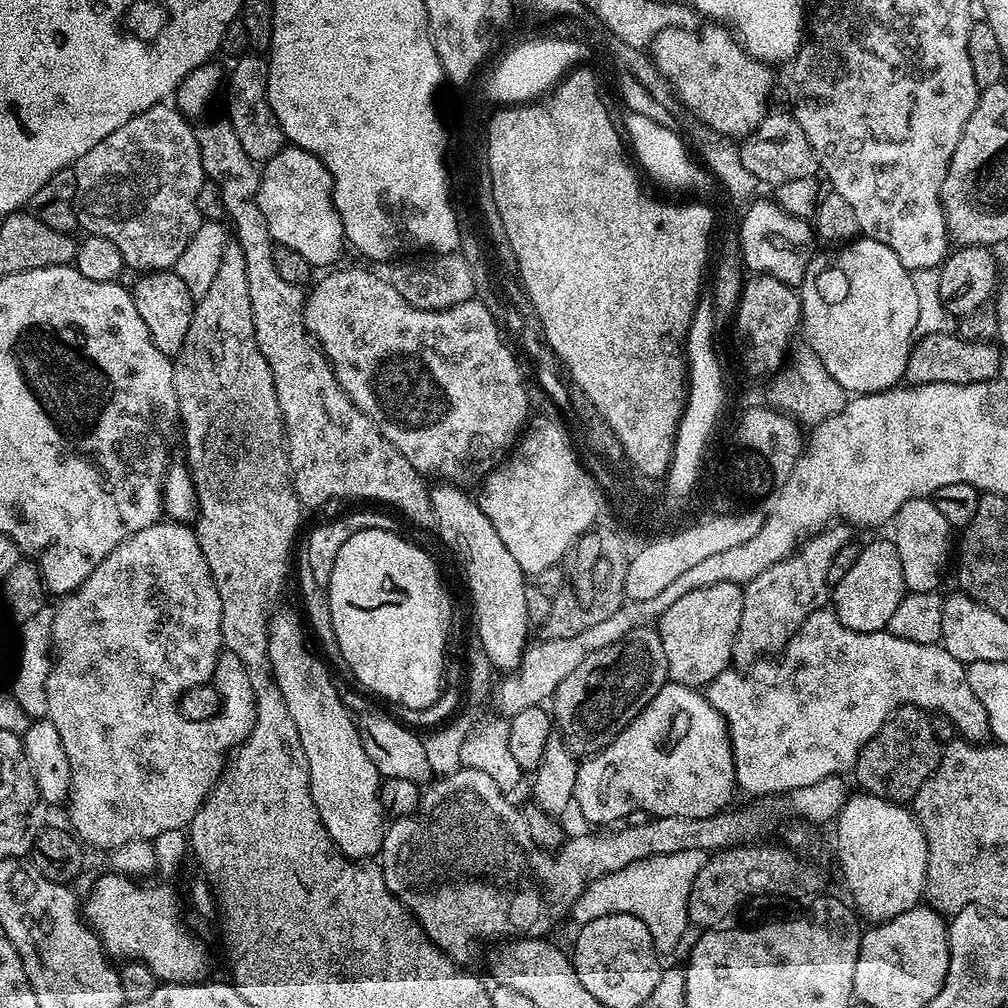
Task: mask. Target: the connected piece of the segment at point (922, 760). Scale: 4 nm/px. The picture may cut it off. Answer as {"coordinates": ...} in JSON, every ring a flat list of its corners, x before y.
{"coordinates":[[904,704,888,715,884,725,856,755,854,777,863,791,883,800,910,802,934,774,940,761,942,743,935,737,933,717,923,708]]}

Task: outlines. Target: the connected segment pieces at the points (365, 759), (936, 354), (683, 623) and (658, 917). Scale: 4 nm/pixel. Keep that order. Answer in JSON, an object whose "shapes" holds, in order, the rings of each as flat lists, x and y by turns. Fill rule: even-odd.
{"shapes":[[[282,608,268,626,268,653,272,677,278,690,282,690,282,698,286,698,286,706,290,706,290,718,298,726,298,738,302,738,312,801,336,849,350,860,364,862,379,853,386,831,384,808,380,805,382,777,362,746,357,721,354,716,352,720,339,690,332,685,329,665,308,649,300,629,301,617]],[[939,332,919,337,909,349,905,379,911,384,954,382,958,385,995,379,1000,368,1001,349,995,344,970,343,953,335]],[[727,580,682,594,682,598,675,600,661,614,658,631,671,683,700,690,718,678,718,674,729,671,743,605,743,587]],[[686,850,678,854,651,856,648,860,637,860,635,864,630,864,617,872,606,872,597,880,589,882,581,896,572,903,571,919,576,919,575,923,581,925,586,922,594,922,594,918,606,918,610,914,630,914,643,922,646,930,650,930,650,938,654,942,657,953,672,952,679,946,684,931,689,931,690,886,694,886,694,878,698,878,698,870,703,866,705,859,705,853,700,850]]]}

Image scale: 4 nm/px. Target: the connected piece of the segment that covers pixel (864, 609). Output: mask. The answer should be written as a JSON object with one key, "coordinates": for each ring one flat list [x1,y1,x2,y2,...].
{"coordinates":[[891,539,872,540,861,547,854,566,846,570,846,578,842,578,831,589,830,600,834,605,836,616,855,632,882,632,887,629,894,610,898,610,898,602,906,595,903,580,902,559]]}

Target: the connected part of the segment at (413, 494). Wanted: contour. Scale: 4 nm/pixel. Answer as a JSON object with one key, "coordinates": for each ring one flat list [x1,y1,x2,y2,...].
{"coordinates":[[227,118,207,120,200,122,205,124,197,123,194,128,198,150,202,154,202,170,211,183,219,186,227,219,232,219,236,227,235,239,246,258,246,282,250,286,254,334,258,350,266,358,274,378,274,390,278,394,278,406,284,419,284,439,288,446,292,485,297,498,305,509,320,508,327,500,377,500,380,504,397,508,418,527,435,529,436,515,430,502,429,485,424,485,425,477,416,472,410,462,406,462,402,453,381,434,380,427,366,413,358,410,346,390,342,390,328,355,304,325,305,289,290,286,290,282,285,282,282,274,278,274,278,266,274,266,274,241,256,197,261,178,257,165,246,154,246,150,242,150,242,142,238,142,238,134,234,134,234,126]]}

